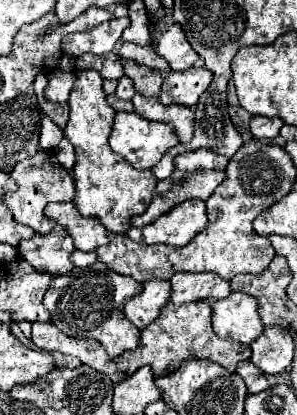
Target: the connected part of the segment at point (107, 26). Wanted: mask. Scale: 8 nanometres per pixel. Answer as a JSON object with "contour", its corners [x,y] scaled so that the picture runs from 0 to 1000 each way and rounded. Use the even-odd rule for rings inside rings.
{"contour":[[[374,46],[360,55],[340,55],[333,65],[279,80],[239,80],[212,94],[212,128],[266,137],[279,128],[320,128],[354,133],[380,123],[387,104],[401,99],[414,70],[434,60],[434,46]]]}

